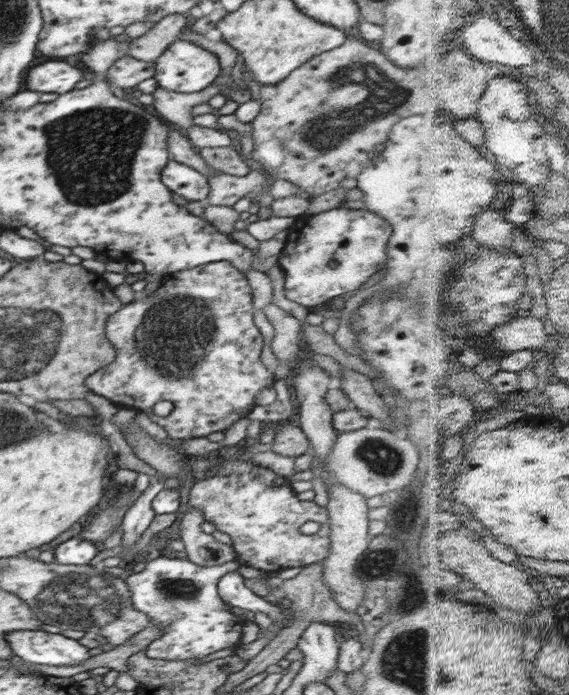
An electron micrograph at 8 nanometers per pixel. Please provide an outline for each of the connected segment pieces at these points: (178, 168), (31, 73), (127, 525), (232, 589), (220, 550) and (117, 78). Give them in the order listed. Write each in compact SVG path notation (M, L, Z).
M169 160L161 172L161 181L178 196L186 200L206 201L209 195L209 182L206 175L192 167L180 164L176 160Z
M46 61L39 65L32 67L25 76L24 85L27 90L32 92L56 92L56 94L64 94L73 90L74 85L82 80L82 70L78 69L70 64L66 64L66 61Z
M164 481L150 483L127 510L120 526L123 529L122 546L124 548L132 548L156 516L151 505L153 498L164 488Z
M237 570L223 574L219 578L217 589L220 598L228 605L245 608L253 613L264 612L281 629L288 625L282 623L282 620L284 620L284 614L280 609L282 604L263 603L262 597L256 595L244 585L244 577Z
M194 507L182 516L178 528L185 544L183 556L198 566L218 566L236 560L237 554L231 545L218 542L202 531L204 521L202 510Z
M130 55L116 60L107 70L106 79L118 88L132 88L143 80L152 78L155 73L155 62L144 62Z

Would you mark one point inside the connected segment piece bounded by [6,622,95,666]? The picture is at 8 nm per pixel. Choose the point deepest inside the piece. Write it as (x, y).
(37, 646)

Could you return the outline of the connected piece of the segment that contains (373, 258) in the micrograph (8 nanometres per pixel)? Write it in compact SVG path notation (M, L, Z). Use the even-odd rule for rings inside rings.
M340 207L337 209L328 209L328 210L312 210L304 215L300 215L297 217L297 223L294 223L288 229L287 240L284 248L282 249L281 254L279 255L278 264L284 271L284 290L286 291L286 298L290 301L293 301L294 304L298 303L303 307L306 307L308 310L313 310L314 307L317 306L326 306L326 302L334 301L338 304L348 292L352 292L356 289L359 289L372 274L375 274L384 266L384 262L386 262L386 244L388 244L388 240L390 240L390 236L392 236L392 226L384 220L384 218L380 218L374 212L370 212L365 209L349 209L347 207Z

